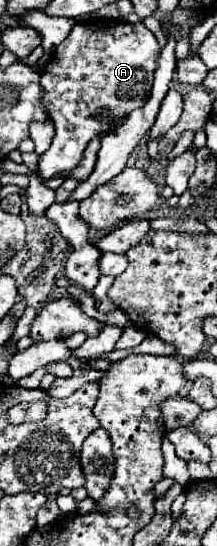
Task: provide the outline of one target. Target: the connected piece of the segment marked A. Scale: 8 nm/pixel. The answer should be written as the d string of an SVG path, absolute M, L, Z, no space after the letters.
M96 19L96 21L74 25L72 33L58 45L56 59L50 61L48 69L42 69L42 77L40 77L40 85L44 89L44 107L56 127L56 137L50 149L38 161L36 175L40 179L50 179L56 173L64 173L76 167L82 159L82 151L86 149L88 141L94 135L114 131L116 127L122 125L120 121L122 115L128 115L130 111L146 103L146 95L150 95L150 83L152 83L158 51L160 51L160 45L154 33L142 21L128 23L124 19L122 21Z

